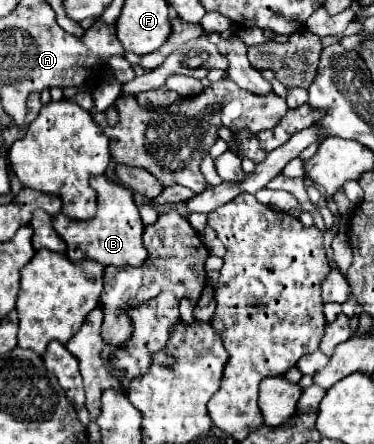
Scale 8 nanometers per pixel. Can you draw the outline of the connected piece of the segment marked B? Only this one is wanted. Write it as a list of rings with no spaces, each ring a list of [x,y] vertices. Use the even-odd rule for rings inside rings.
[[[104,175],[90,179],[90,187],[98,193],[98,211],[96,211],[94,219],[90,219],[86,223],[78,223],[74,219],[66,219],[66,215],[62,215],[62,213],[52,217],[54,231],[68,245],[66,257],[74,263],[90,259],[90,261],[96,261],[104,267],[108,267],[108,265],[114,265],[120,269],[122,267],[142,267],[142,263],[148,257],[146,247],[142,243],[144,225],[142,225],[140,213],[134,205],[130,189],[122,187],[116,181],[106,179]]]

